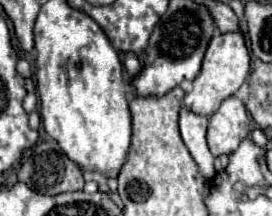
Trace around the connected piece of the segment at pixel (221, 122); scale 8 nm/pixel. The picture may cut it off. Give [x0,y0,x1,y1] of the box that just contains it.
[207,97,251,157]

